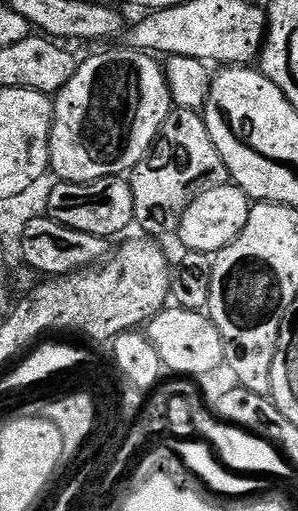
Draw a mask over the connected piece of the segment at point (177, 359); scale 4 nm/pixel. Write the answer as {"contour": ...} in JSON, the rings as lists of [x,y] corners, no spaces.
{"contour":[[[165,307],[146,325],[146,336],[157,349],[165,370],[173,369],[173,374],[189,373],[200,377],[203,373],[212,373],[225,364],[222,335],[217,331],[211,317],[194,309]]]}

